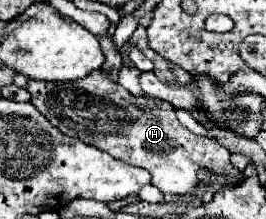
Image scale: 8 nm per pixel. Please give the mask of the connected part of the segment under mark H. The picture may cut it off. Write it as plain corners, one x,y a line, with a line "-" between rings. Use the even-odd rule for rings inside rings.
93,71
85,79
75,83
43,83
31,79
27,83
27,91
31,93
31,103
65,135
77,137
83,143
89,143
101,151
107,151
119,161
125,161
135,167
143,167
151,173
151,183
161,189
165,195
185,195
185,193
199,193
209,189
211,179
219,179
223,185
235,185
243,179
241,171
231,163
231,153
217,141
189,133
175,115
175,107
163,99
147,99
135,97
129,91
123,91
121,85
111,83
105,79
103,71
-
199,171
211,171
211,177
199,181

